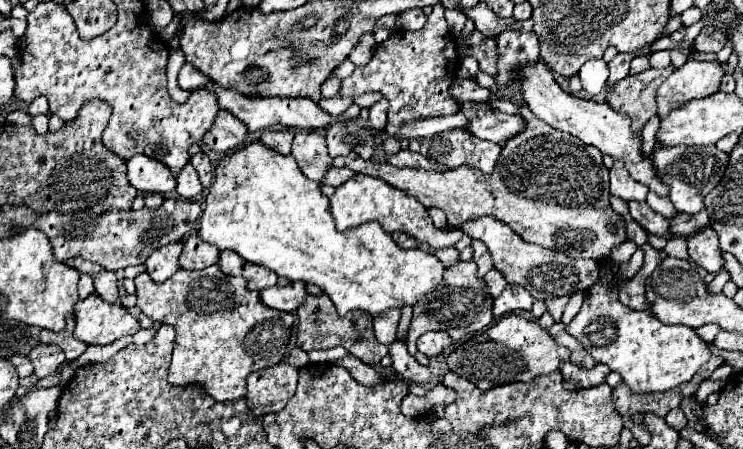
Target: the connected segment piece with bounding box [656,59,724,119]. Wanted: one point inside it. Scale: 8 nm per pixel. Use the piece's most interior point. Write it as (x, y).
(695, 79)

